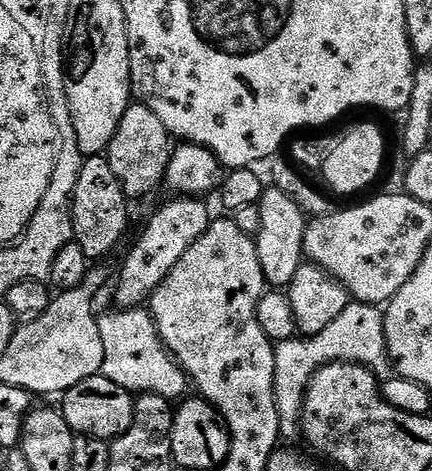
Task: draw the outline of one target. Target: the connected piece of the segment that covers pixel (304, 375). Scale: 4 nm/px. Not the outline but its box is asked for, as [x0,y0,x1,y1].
[275,301,395,439]

